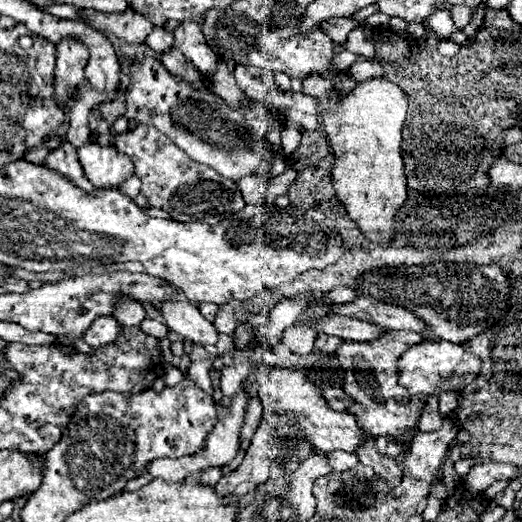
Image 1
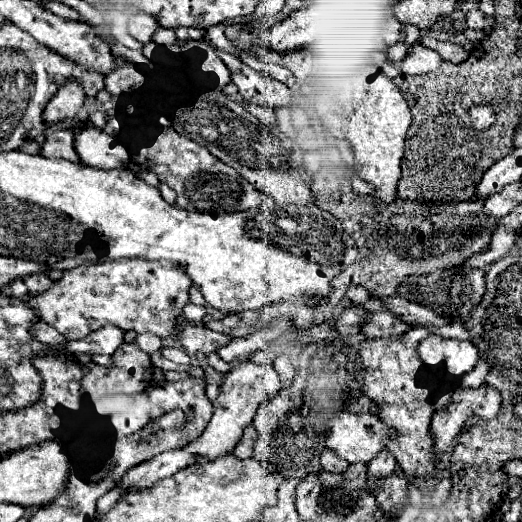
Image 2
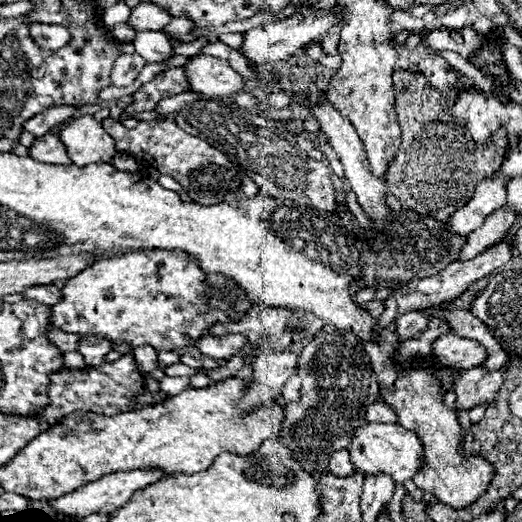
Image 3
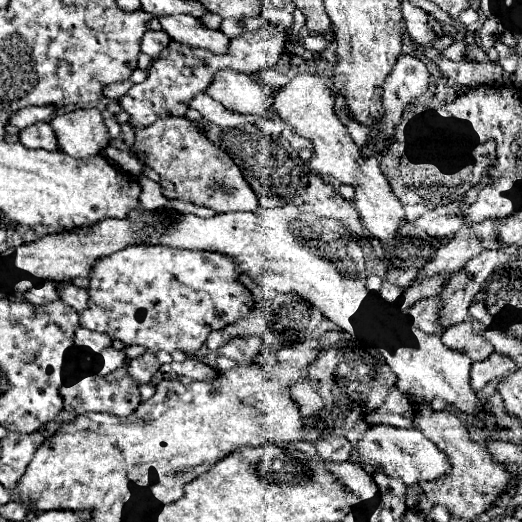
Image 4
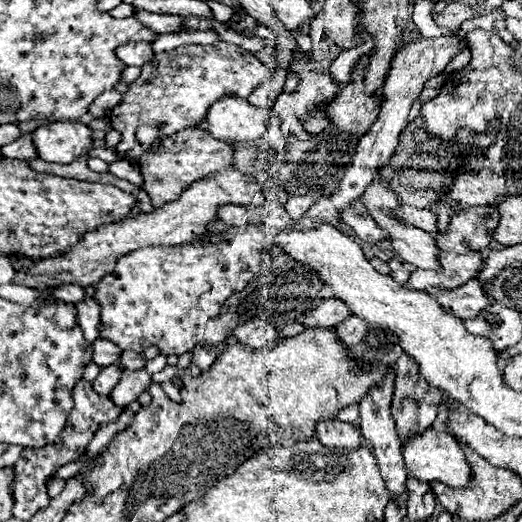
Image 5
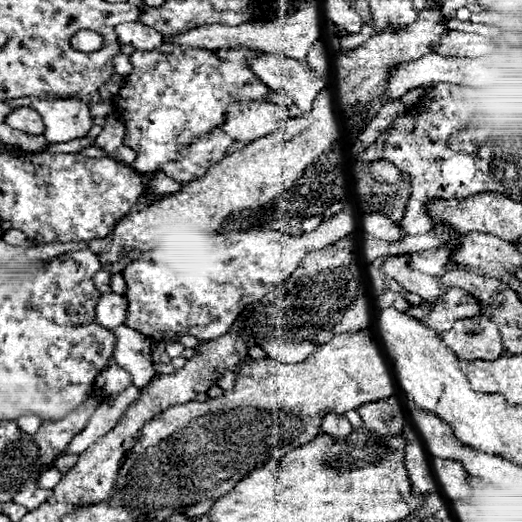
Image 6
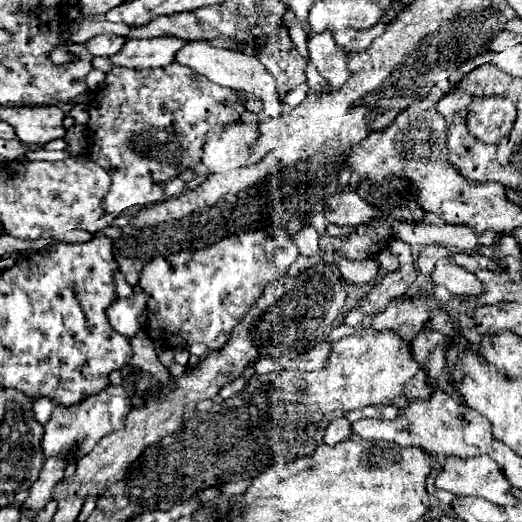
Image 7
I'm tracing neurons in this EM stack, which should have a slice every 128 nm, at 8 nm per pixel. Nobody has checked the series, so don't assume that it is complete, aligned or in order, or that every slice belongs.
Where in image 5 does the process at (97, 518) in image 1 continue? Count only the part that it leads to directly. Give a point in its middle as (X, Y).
(292, 504)

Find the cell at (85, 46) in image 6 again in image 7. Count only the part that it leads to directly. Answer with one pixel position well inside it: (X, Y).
(255, 24)

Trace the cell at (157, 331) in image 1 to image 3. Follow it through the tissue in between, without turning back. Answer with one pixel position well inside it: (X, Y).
(145, 357)

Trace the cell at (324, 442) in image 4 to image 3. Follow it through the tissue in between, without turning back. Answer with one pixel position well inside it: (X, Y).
(340, 464)

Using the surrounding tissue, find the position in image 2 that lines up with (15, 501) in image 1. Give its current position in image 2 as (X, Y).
(19, 503)

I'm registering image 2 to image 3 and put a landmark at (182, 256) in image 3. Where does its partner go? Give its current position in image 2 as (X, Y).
(185, 262)

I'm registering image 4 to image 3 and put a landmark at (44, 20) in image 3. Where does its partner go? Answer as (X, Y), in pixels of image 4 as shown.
(50, 17)

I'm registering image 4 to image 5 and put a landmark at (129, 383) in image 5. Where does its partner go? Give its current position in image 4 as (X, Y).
(133, 373)

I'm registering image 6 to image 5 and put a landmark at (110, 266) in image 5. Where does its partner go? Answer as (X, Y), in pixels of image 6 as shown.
(123, 255)

